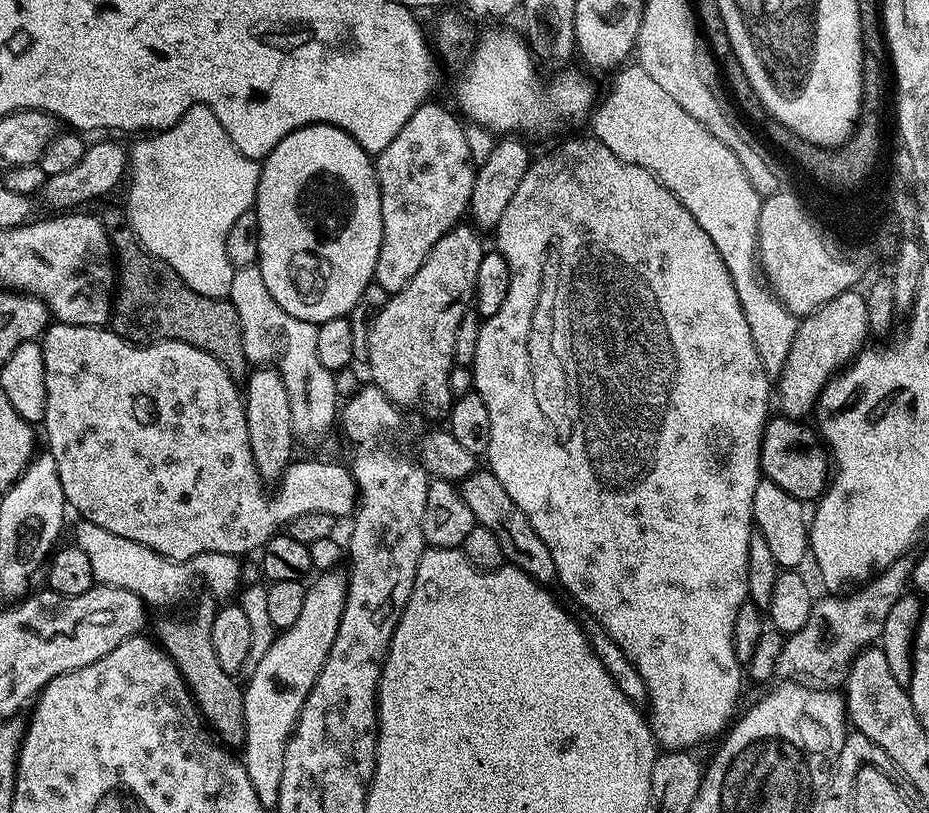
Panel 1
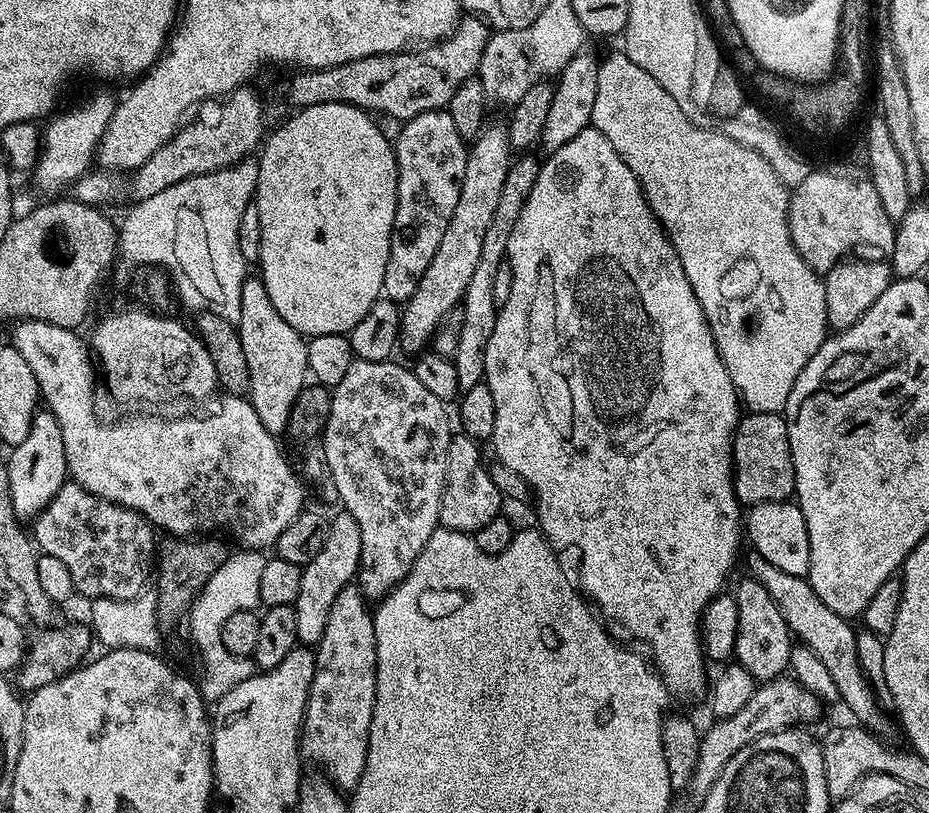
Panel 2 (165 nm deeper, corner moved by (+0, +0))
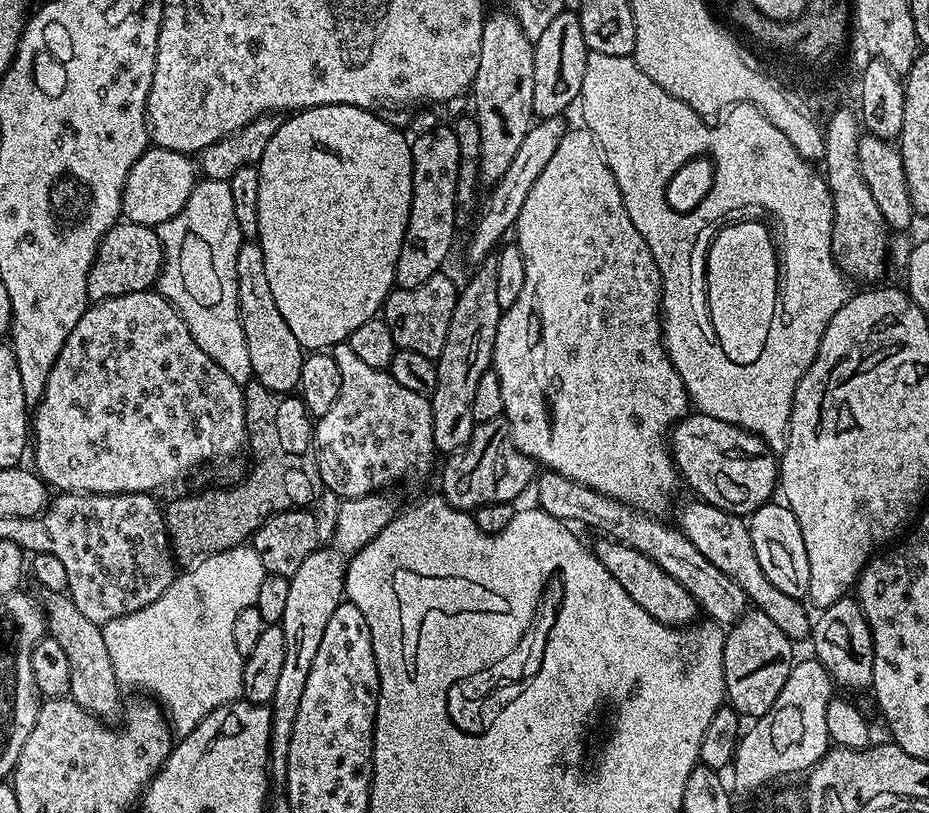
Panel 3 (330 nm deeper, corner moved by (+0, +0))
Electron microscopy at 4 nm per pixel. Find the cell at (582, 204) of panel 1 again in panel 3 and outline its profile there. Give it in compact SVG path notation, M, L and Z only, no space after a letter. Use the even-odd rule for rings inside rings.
M587 127L576 128L573 132L572 129L565 131L562 142L558 142L558 150L554 150L554 155L550 157L549 164L542 170L542 174L538 174L538 182L534 182L530 194L526 194L526 203L522 206L522 214L518 214L516 219L515 236L515 247L524 255L524 261L526 262L526 283L522 286L522 294L518 294L514 306L505 308L500 313L498 334L494 338L494 354L492 355L491 367L491 371L498 374L498 382L502 382L503 419L508 422L508 429L512 435L514 446L518 446L520 452L536 461L537 465L562 474L566 478L574 478L574 482L582 482L582 486L590 486L610 498L618 498L630 505L631 508L641 508L643 512L649 514L664 514L660 512L667 510L668 503L672 500L672 491L676 488L676 480L678 484L678 471L676 463L672 461L670 451L670 433L677 421L689 415L690 401L686 386L682 382L678 370L674 370L668 352L664 348L658 266L650 254L650 246L646 246L646 238L642 238L642 234L638 234L634 222L630 222L630 214L626 214L626 206L622 202L618 182L606 162L604 151L600 149L599 142ZM534 326L546 326L548 328L546 334L548 334L548 340L552 340L552 342L548 342L544 338L544 344L548 346L548 354L550 354L550 348L552 348L552 352L558 354L558 360L554 362L556 364L554 368L556 368L558 376L550 378L550 380L554 380L552 398L554 398L554 404L558 404L556 410L560 410L560 416L556 414L556 418L554 418L552 442L550 442L550 428L548 428L548 420L546 420L546 412L544 412L546 402L536 388L536 380L534 380L534 374L532 374L532 362L530 362L530 354L538 356L540 354L538 348L544 348L544 344L542 342L538 344L538 340L534 336ZM570 406L574 406L576 410L578 408L584 410L584 418L568 416Z

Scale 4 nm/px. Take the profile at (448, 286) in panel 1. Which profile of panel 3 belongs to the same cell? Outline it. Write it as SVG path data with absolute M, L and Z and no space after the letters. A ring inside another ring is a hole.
M511 13L489 15L482 30L482 54L478 54L478 74L474 74L470 97L478 130L482 134L481 185L491 186L506 174L518 146L532 129L534 117L534 44L523 33Z

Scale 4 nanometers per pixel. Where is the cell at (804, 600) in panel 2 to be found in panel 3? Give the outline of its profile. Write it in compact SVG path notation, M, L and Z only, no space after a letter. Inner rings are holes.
M691 498L684 504L684 509L680 512L680 521L678 527L694 546L698 546L698 551L718 566L726 578L734 578L738 586L748 595L748 603L755 611L766 614L774 626L782 630L789 640L799 642L809 639L813 621L808 620L808 612L803 608L801 601L790 594L782 594L766 574L762 574L762 565L758 563L758 554L754 554L754 546L750 542L750 530L748 529L748 520L742 516L735 516L726 510L718 510L718 506L707 504L706 501L699 498Z

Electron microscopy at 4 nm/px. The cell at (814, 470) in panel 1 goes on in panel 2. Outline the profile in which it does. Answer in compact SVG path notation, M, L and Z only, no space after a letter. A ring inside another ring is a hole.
M753 412L741 415L740 425L732 439L732 485L741 505L751 506L762 501L788 500L795 493L794 458L790 458L788 424L778 412Z

